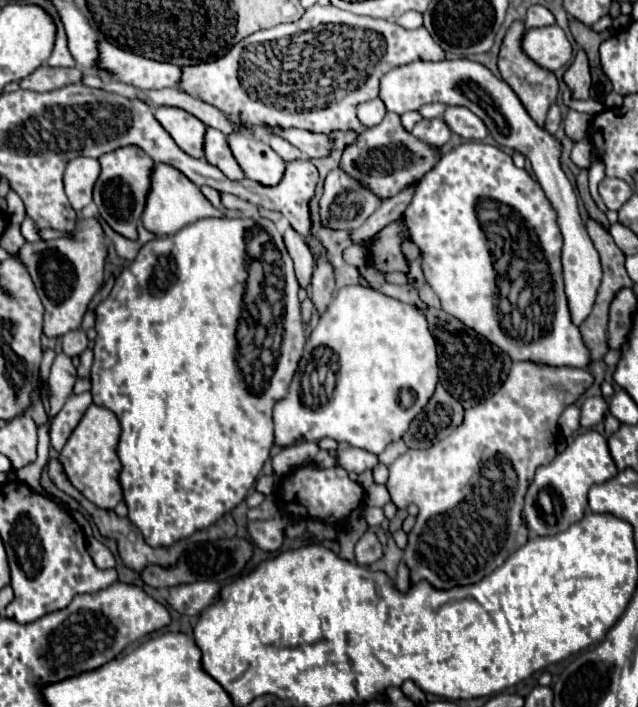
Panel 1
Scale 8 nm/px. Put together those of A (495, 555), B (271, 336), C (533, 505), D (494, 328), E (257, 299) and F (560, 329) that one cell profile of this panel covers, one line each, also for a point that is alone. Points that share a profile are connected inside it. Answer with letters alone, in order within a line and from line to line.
A
B E
C
D F

